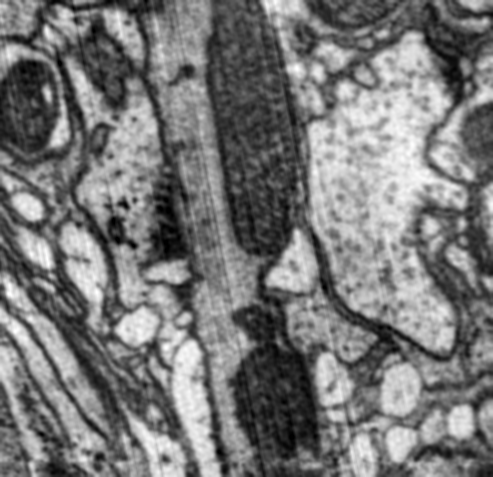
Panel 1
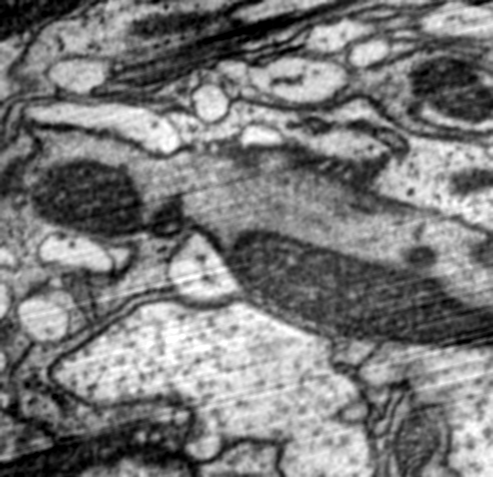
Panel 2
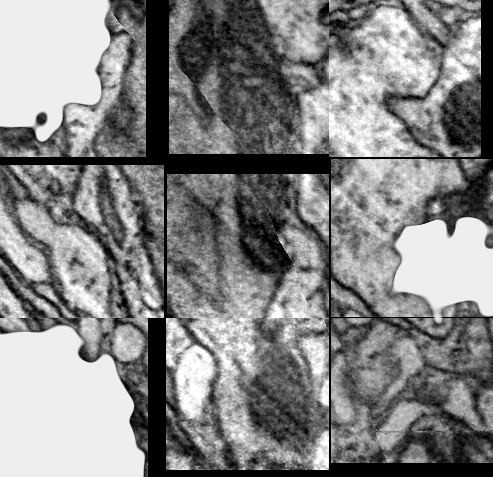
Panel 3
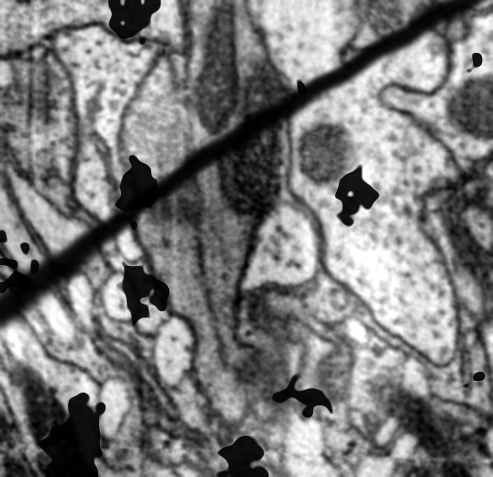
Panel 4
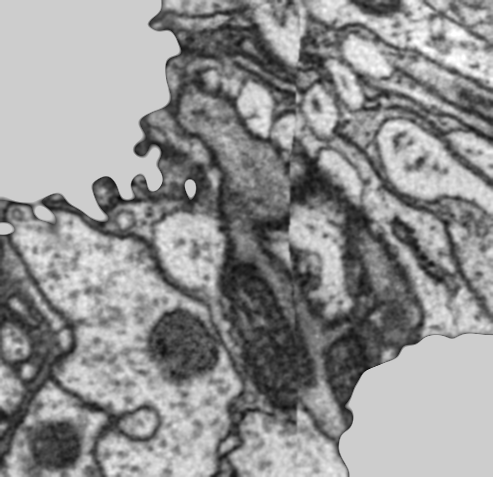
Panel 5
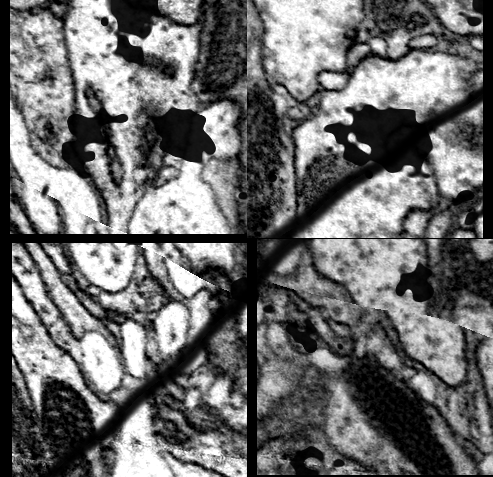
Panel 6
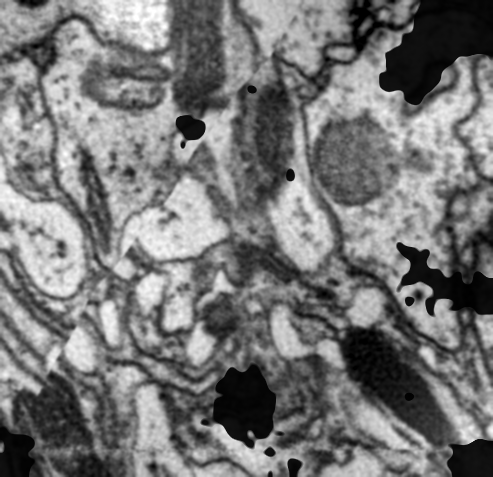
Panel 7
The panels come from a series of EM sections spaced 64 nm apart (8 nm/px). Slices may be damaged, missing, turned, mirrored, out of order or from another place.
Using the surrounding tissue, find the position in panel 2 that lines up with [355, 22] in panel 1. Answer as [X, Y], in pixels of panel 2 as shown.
[400, 426]

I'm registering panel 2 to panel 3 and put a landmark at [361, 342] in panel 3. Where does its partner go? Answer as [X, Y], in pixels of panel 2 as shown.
[75, 293]

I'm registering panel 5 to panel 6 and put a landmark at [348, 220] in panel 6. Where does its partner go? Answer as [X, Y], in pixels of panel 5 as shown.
[118, 312]

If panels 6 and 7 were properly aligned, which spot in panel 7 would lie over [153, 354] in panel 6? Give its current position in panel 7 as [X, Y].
[130, 327]

